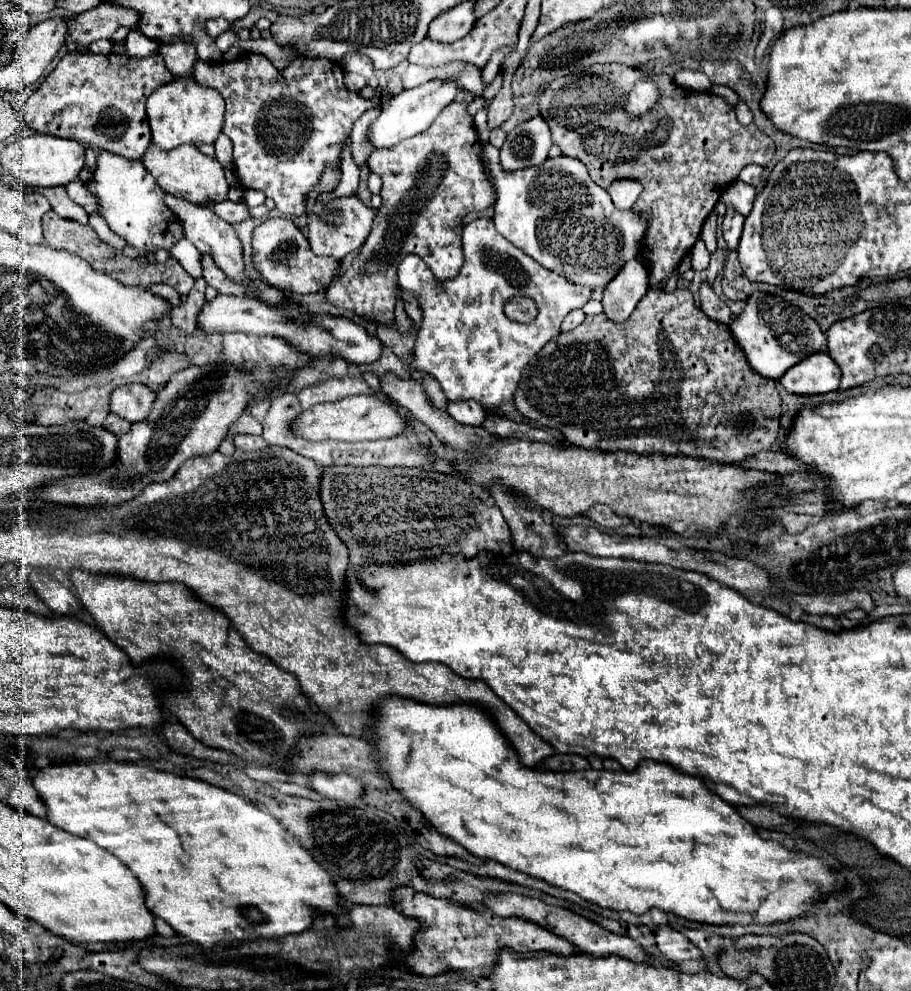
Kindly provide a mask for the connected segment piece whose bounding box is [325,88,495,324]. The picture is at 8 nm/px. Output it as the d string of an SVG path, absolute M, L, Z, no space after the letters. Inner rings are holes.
M459 88L455 100L439 112L435 122L425 132L409 140L403 140L401 144L397 144L397 148L371 152L367 164L369 170L379 174L383 180L381 188L383 204L377 210L371 234L361 246L361 250L349 252L349 256L341 260L341 266L331 282L331 292L329 288L325 292L325 298L331 304L339 308L349 308L357 316L373 320L377 324L393 324L395 322L393 310L399 296L397 266L403 260L403 256L417 254L437 274L437 280L451 280L453 276L457 276L457 270L461 270L463 264L463 244L461 244L463 218L469 212L479 212L495 204L495 188L489 182L489 174L481 160L481 140L475 130L473 116L467 112L467 104L473 98L475 98L473 92Z

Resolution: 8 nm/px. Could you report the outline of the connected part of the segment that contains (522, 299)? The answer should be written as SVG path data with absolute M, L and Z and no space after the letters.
M515 296L511 298L507 304L505 304L505 314L511 318L511 320L517 320L517 322L527 322L527 320L535 320L537 316L537 306L531 298L527 296Z

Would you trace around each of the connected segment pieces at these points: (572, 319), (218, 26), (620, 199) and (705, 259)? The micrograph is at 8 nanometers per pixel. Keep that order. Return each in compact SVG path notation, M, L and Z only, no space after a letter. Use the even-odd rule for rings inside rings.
M573 310L573 312L569 312L569 314L565 316L563 324L561 324L561 332L569 332L569 330L577 328L577 326L579 326L583 320L585 320L583 310Z
M217 18L217 20L209 20L209 22L207 22L207 32L209 32L213 38L217 38L219 34L227 32L231 26L233 26L231 22L225 22L223 18Z
M629 178L615 180L615 182L607 188L613 204L620 210L631 209L639 198L641 190L643 190L641 182L639 182L639 180L629 180Z
M701 238L695 242L691 254L693 254L693 270L705 270L709 266L709 252Z

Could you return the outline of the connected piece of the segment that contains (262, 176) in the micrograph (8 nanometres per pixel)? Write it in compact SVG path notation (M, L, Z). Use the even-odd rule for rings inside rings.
M243 54L243 58L219 64L197 58L193 78L197 78L197 82L203 86L215 88L225 100L223 132L233 142L233 164L239 182L245 188L261 190L265 196L273 198L283 216L305 214L305 198L319 182L323 170L341 162L341 140L351 134L353 122L365 110L375 108L375 100L365 100L343 84L341 66L325 58L311 58L309 62L295 60L287 70L283 70L283 74L277 72L271 60L267 60L263 54Z

